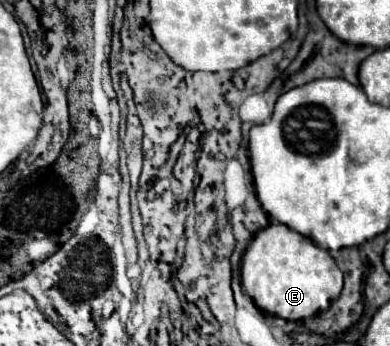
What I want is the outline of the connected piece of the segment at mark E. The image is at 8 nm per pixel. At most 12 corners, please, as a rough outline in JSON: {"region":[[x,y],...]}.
{"region":[[283,223],[261,229],[241,287],[275,317],[327,311],[333,257]]}

